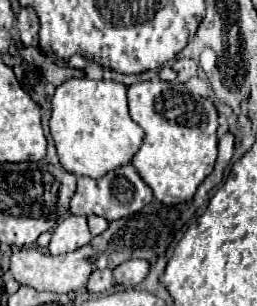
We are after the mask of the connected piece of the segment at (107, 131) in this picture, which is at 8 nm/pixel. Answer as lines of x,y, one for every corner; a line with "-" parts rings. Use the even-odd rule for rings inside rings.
73,78
57,86
51,100
49,130
57,146
57,156
67,172
101,178
117,166
129,164
143,142
143,130
129,116
127,88
113,80

